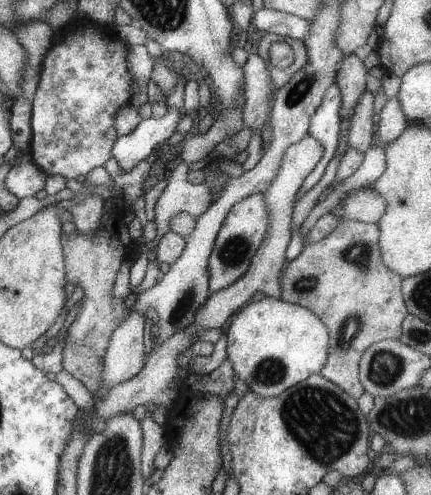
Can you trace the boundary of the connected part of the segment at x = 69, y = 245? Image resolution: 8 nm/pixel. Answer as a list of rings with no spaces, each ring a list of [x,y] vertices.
[[[102,209],[97,228],[91,234],[83,235],[75,229],[69,235],[61,233],[61,249],[63,252],[65,282],[79,285],[82,297],[76,309],[74,321],[66,329],[64,347],[62,347],[62,367],[74,379],[80,381],[86,390],[92,394],[100,383],[100,369],[102,357],[110,340],[112,331],[126,319],[128,309],[124,309],[122,299],[112,297],[112,285],[116,273],[122,263],[124,249],[132,243],[127,225],[120,219],[120,215]]]

